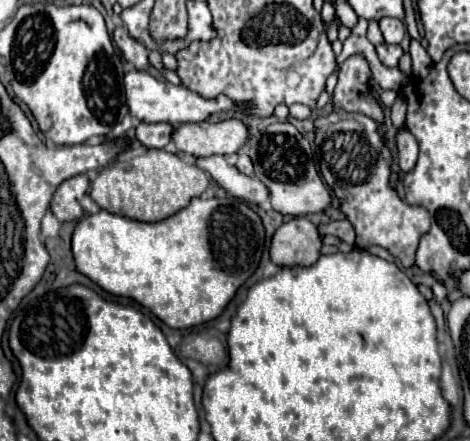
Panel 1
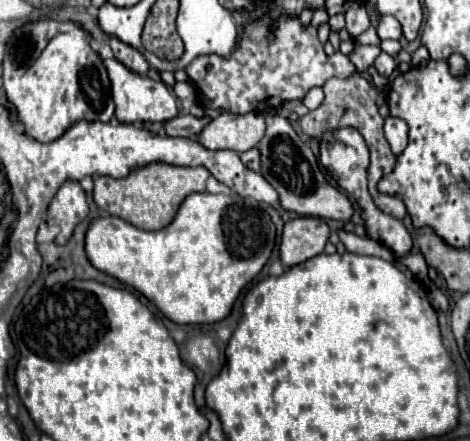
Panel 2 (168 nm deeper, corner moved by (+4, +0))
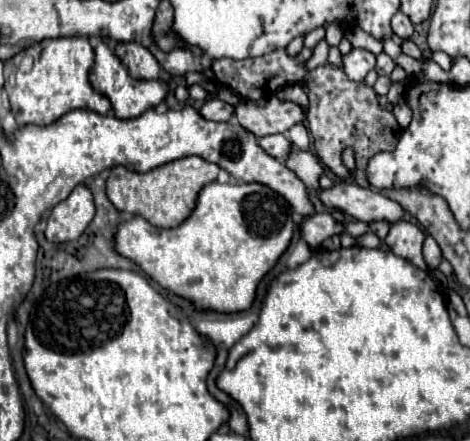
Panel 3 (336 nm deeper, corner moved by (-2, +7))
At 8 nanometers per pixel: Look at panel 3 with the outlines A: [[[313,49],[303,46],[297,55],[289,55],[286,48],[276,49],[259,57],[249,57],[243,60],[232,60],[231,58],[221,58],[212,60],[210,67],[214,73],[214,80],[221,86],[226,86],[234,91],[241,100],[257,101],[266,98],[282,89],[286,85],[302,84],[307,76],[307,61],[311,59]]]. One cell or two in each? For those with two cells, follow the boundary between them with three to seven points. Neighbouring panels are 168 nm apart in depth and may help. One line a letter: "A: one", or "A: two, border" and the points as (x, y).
A: one

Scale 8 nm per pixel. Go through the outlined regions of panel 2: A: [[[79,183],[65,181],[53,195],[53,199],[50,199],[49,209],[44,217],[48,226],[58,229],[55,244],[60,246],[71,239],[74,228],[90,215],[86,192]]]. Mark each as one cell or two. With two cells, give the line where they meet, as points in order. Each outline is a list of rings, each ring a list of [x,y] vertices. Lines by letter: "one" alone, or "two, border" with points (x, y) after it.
A: one

